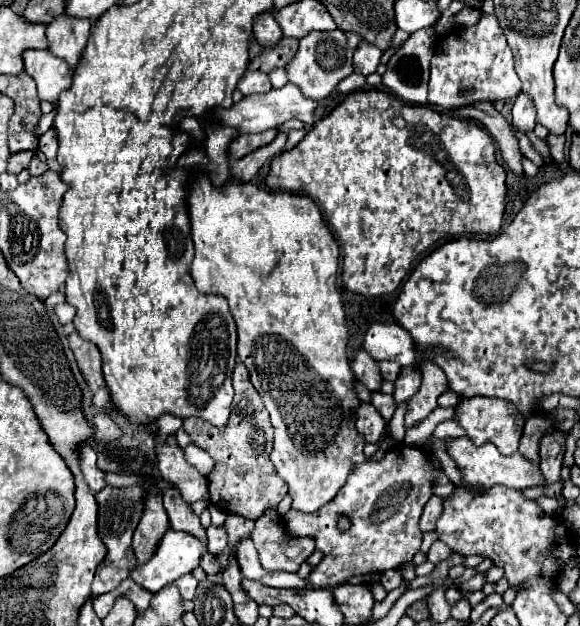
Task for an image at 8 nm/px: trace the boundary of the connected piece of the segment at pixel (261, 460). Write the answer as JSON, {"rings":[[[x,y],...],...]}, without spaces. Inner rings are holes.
{"rings":[[[243,362],[235,364],[233,388],[235,398],[231,404],[231,416],[223,428],[215,428],[209,422],[191,416],[183,420],[183,430],[189,434],[191,444],[199,446],[215,460],[215,466],[207,476],[211,494],[209,500],[213,506],[225,514],[239,514],[257,520],[261,512],[275,508],[285,498],[287,484],[275,474],[275,468],[269,460],[273,448],[273,426],[261,396],[249,382],[249,372]]]}

